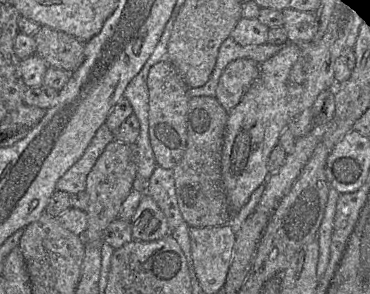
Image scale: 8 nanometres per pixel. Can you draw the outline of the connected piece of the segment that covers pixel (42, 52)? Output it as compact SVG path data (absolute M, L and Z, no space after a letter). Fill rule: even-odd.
M41 26L34 35L36 41L36 54L45 60L49 67L74 72L84 62L85 42L65 32L52 29L48 26Z

